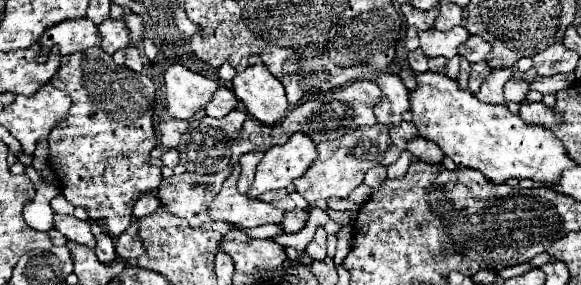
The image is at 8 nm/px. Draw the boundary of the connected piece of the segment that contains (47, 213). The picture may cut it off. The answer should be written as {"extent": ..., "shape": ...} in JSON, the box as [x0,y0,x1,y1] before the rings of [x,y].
{"extent":[24,166,60,232],"shape":[[[33,166],[25,167],[25,174],[34,183],[36,196],[24,206],[24,220],[30,222],[32,228],[48,232],[54,228],[54,210],[50,208],[50,200],[60,194],[60,188],[43,182],[40,173]]]}

